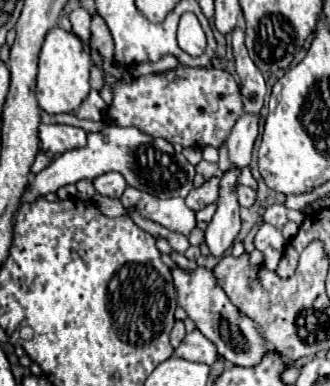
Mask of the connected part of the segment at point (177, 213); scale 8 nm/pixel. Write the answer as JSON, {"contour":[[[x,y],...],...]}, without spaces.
{"contour":[[[128,186],[120,196],[120,202],[124,204],[124,208],[136,210],[142,218],[158,222],[164,228],[172,232],[180,232],[184,236],[188,236],[190,230],[196,226],[194,212],[184,204],[184,198],[162,200]]]}

